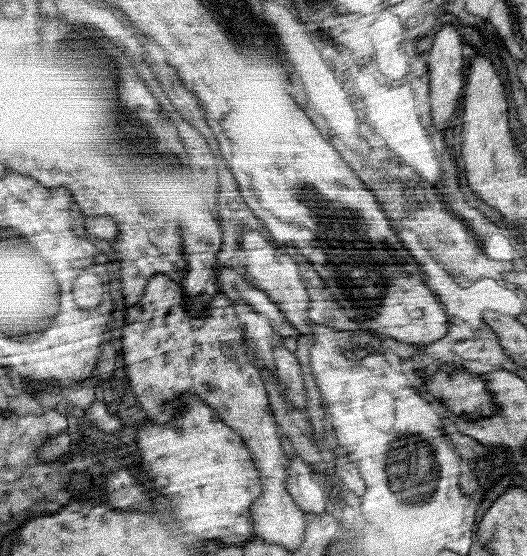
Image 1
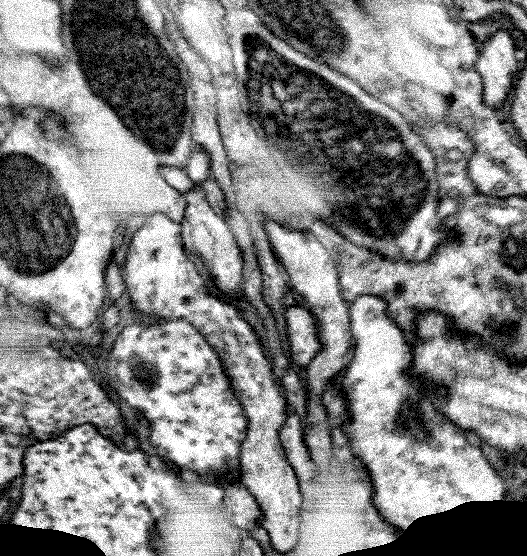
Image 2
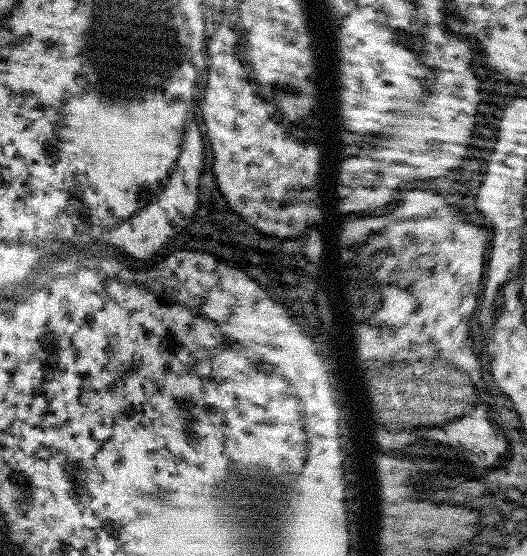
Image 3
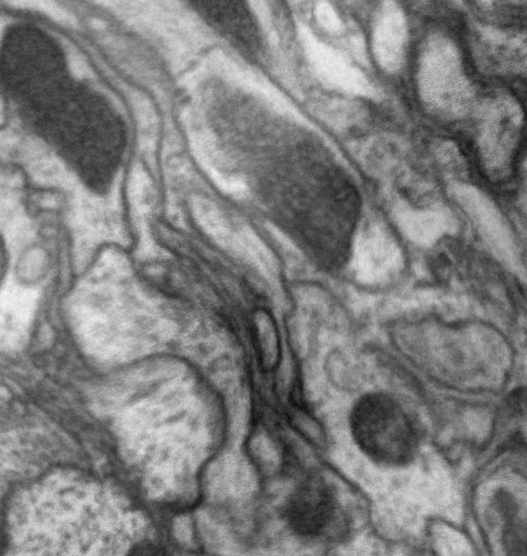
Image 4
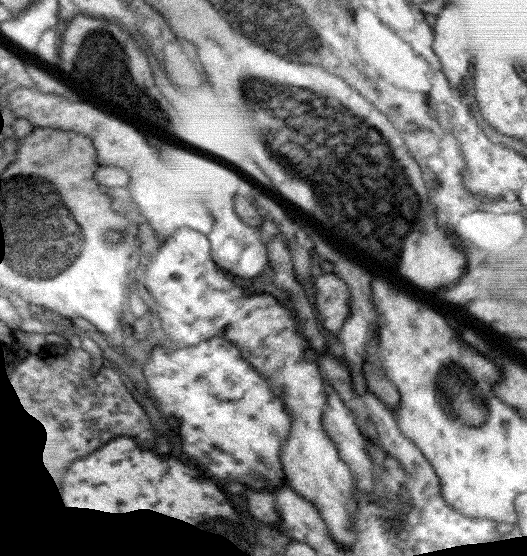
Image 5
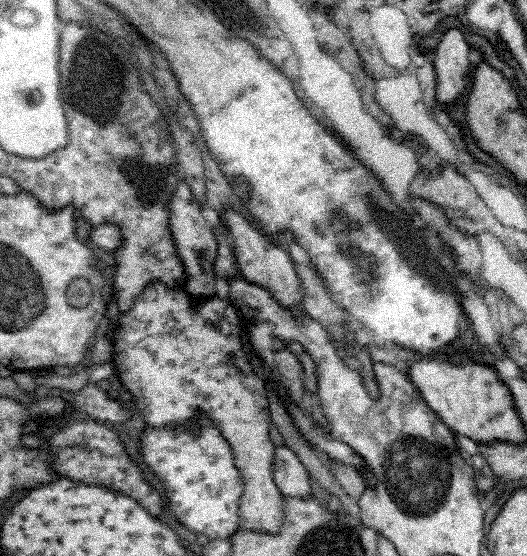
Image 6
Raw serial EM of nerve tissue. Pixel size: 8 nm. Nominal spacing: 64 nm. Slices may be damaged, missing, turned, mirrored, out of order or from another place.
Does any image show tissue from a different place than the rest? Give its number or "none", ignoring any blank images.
3

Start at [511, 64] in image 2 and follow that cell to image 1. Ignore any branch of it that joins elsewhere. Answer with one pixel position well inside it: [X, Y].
[446, 52]

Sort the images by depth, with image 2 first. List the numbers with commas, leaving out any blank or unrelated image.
2, 5, 4, 1, 6

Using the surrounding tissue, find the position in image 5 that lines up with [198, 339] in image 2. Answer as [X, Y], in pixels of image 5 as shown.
[228, 352]

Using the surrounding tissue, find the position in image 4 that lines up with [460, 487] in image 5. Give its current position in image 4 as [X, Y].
[380, 512]

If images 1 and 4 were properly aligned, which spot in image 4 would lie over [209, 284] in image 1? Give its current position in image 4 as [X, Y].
[164, 248]

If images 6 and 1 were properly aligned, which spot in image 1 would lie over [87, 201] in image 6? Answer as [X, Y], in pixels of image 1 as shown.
[86, 189]

